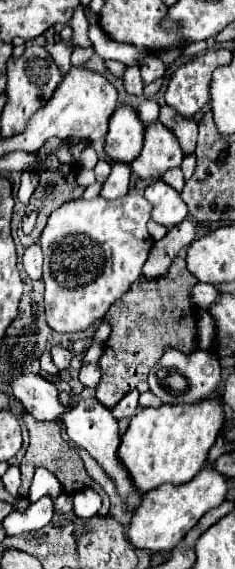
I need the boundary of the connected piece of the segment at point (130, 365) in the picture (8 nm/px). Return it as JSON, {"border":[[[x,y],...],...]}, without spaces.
{"border":[[[176,258],[168,274],[154,280],[138,280],[130,290],[110,306],[106,318],[112,322],[112,334],[104,342],[104,354],[100,358],[102,378],[96,386],[96,398],[106,406],[114,408],[126,392],[134,390],[138,382],[146,380],[150,366],[158,362],[162,350],[176,348],[186,354],[196,350],[196,312],[192,308],[188,288],[198,280],[186,270],[186,262]]]}

